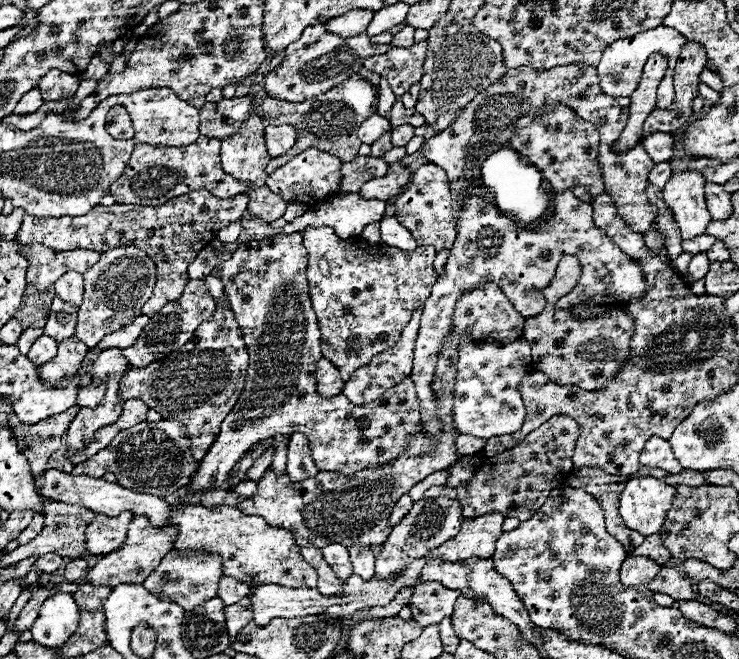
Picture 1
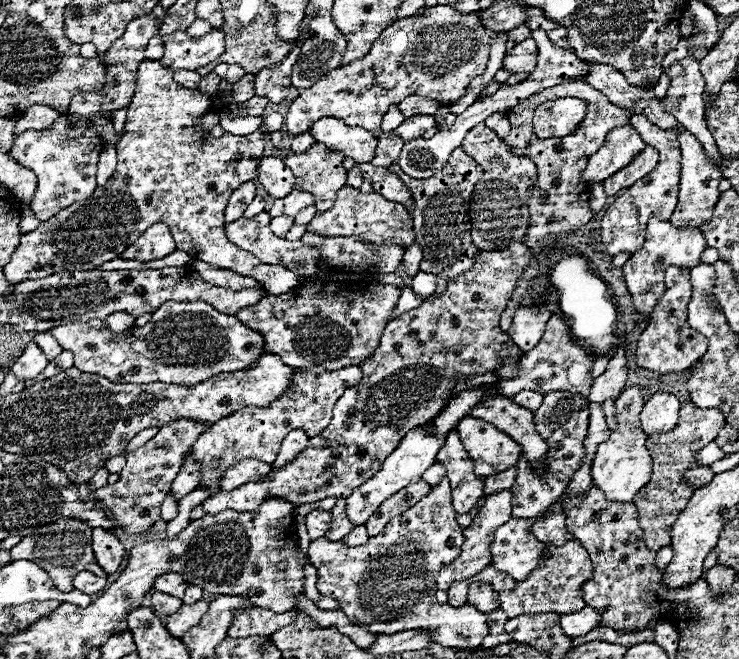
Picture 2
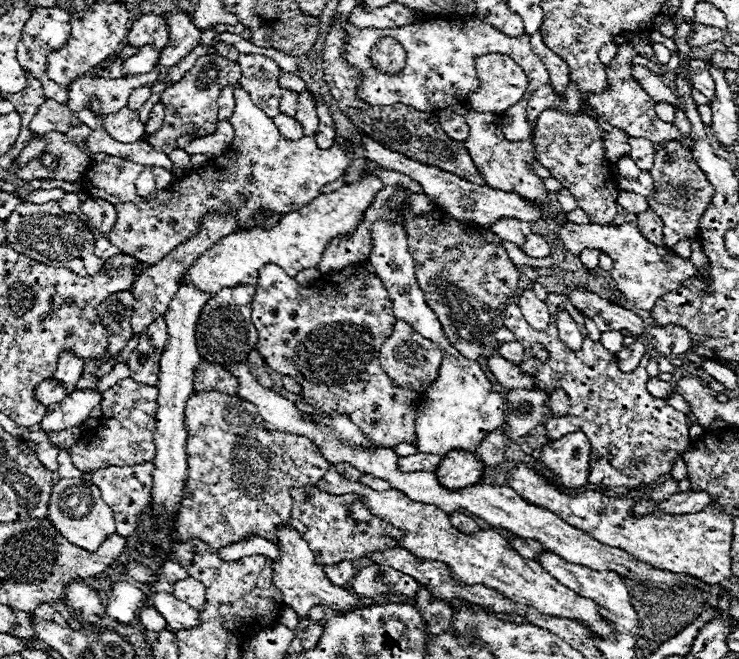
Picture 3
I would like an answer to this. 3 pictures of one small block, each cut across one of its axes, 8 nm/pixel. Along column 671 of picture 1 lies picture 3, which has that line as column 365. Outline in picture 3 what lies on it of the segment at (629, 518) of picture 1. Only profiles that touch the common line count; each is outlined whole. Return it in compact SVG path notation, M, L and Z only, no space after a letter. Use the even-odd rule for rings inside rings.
M330 466L315 485L324 492L354 492L362 496L366 508L370 508L374 516L382 516L382 520L394 524L394 528L402 528L402 532L406 532L406 536L402 538L402 548L418 556L418 560L438 560L446 564L450 568L450 574L464 584L486 584L488 588L502 592L506 598L518 604L532 606L542 614L582 620L602 636L612 632L612 626L606 624L606 620L598 620L598 608L590 598L580 596L558 580L554 580L538 562L522 558L514 548L510 548L510 542L494 530L464 534L456 530L450 524L448 514L436 508L434 504L414 502L394 488L386 492L376 492L372 488L366 488L364 484L346 480L342 474L334 472L334 466Z

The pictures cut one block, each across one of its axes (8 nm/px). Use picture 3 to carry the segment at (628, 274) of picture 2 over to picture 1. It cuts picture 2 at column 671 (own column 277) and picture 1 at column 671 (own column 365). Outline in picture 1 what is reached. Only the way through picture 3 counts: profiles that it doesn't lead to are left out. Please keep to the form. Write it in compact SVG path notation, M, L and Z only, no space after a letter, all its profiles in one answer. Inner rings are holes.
M680 172L674 174L662 194L664 202L674 214L674 220L682 232L682 240L690 240L706 232L710 224L710 214L704 200L706 180L698 172Z

